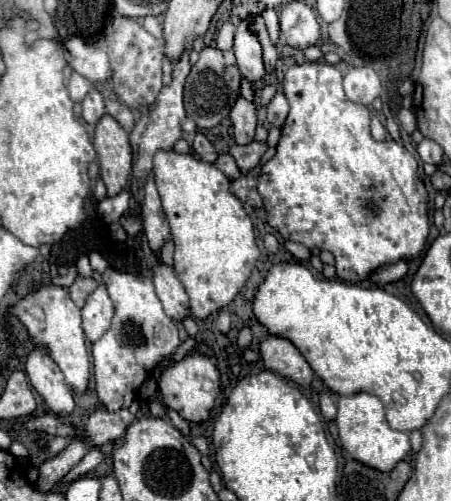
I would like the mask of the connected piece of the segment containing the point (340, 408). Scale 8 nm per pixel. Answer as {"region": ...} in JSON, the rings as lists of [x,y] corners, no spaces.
{"region":[[[353,393],[347,397],[339,397],[337,403],[337,427],[339,427],[339,439],[343,449],[357,461],[379,469],[379,471],[391,471],[401,459],[405,459],[411,451],[411,443],[407,433],[393,431],[387,425],[385,419],[385,407],[379,397],[371,393]]]}

